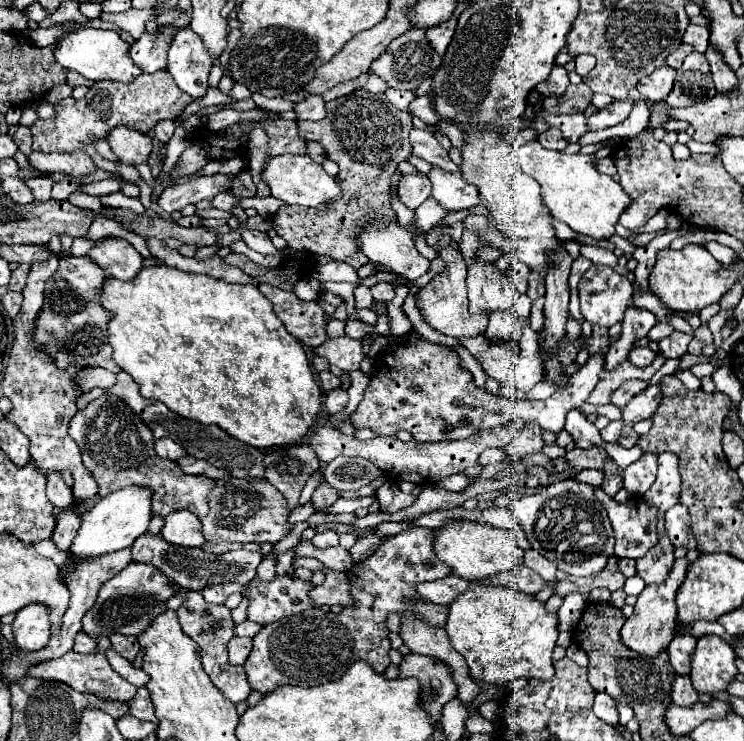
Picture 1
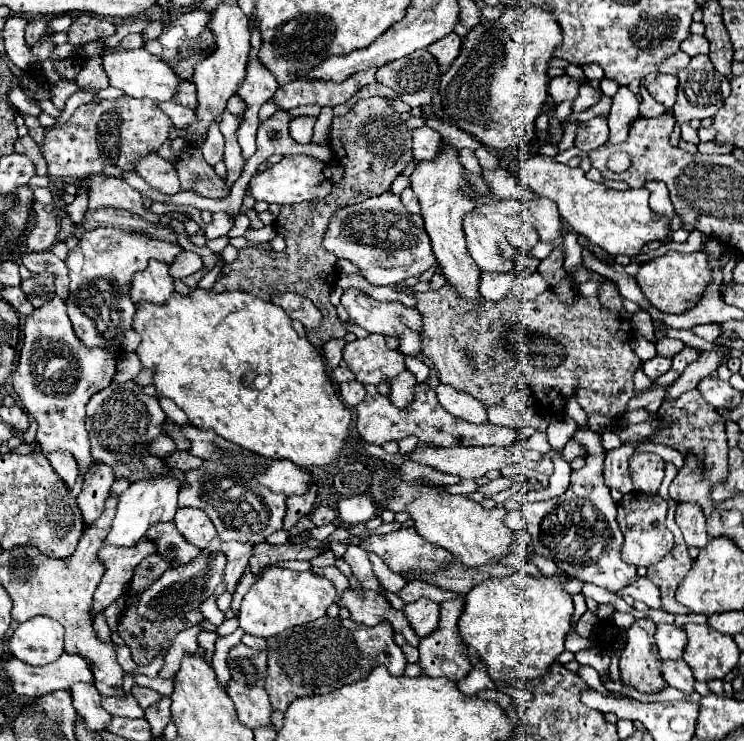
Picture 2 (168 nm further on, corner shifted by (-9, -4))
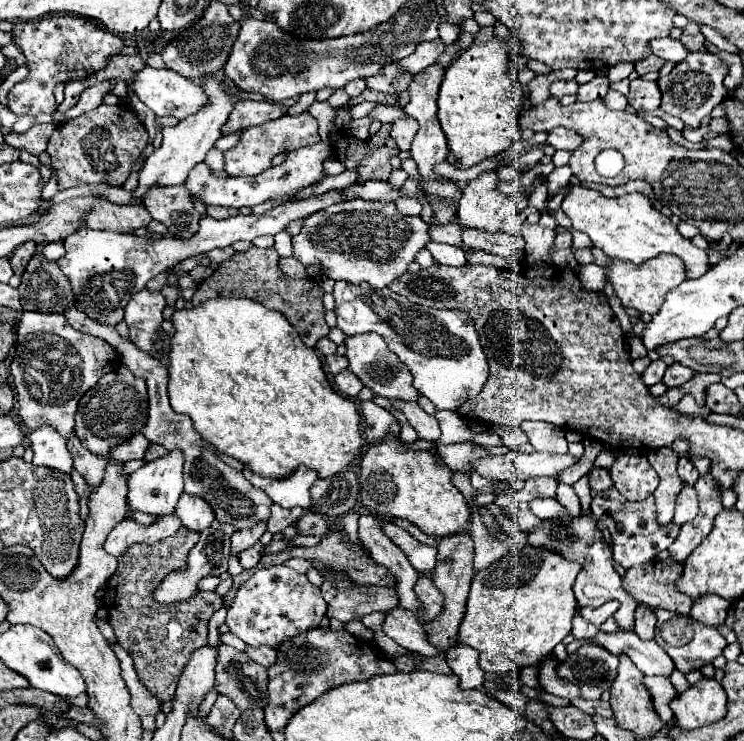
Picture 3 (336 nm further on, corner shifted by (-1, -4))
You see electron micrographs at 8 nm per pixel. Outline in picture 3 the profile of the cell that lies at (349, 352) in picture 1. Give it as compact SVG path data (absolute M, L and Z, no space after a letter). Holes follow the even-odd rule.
M358 334L346 338L346 358L350 360L348 370L354 372L364 386L368 386L374 394L390 398L390 400L402 400L402 402L418 402L418 390L412 388L412 374L410 370L398 360L394 352L388 350L386 342L378 334Z

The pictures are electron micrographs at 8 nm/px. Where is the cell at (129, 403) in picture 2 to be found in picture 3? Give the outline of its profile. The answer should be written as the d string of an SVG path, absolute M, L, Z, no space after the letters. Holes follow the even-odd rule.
M114 368L114 372L108 372L106 376L102 376L102 380L98 380L98 384L94 388L90 388L90 392L86 392L82 396L82 400L78 402L78 412L76 412L76 436L80 438L80 442L94 454L98 456L108 456L108 452L116 446L122 444L122 440L130 438L132 434L136 434L148 416L148 394L146 394L146 382L138 376L132 376L132 372L128 368Z

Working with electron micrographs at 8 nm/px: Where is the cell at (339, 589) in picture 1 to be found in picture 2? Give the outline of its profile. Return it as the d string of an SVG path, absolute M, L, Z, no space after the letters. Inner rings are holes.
M346 588L340 594L338 606L344 606L350 610L350 618L358 624L366 624L366 626L374 626L382 620L388 620L392 624L392 628L396 632L402 632L406 642L412 646L420 644L420 638L414 634L414 630L410 628L404 612L398 612L390 606L388 600L384 600L384 596L380 596L374 590L356 590L356 588Z

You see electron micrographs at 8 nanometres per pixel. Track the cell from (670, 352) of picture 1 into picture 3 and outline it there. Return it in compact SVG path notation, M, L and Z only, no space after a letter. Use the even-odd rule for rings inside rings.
M674 362L672 366L668 366L668 370L666 370L666 374L664 374L664 384L666 384L668 388L676 388L676 386L688 382L692 376L694 376L694 372L692 372L688 366L682 366L682 364Z

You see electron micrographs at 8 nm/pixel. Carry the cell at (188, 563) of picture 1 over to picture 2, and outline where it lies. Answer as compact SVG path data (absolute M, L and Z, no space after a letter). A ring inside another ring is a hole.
M174 522L154 524L148 528L146 536L148 536L148 540L154 540L156 552L162 552L162 556L166 556L170 560L172 568L190 564L190 560L194 560L194 556L198 556L198 552L200 552L198 548L194 548L190 542L186 542L180 536Z

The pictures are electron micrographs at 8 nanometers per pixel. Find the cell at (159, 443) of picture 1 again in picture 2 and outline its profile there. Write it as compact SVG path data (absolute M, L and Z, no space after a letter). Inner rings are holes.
M166 434L158 436L158 438L150 444L150 454L154 454L154 456L162 456L162 458L172 456L172 452L176 452L176 450L178 450L178 448L176 448L174 440L170 440Z

